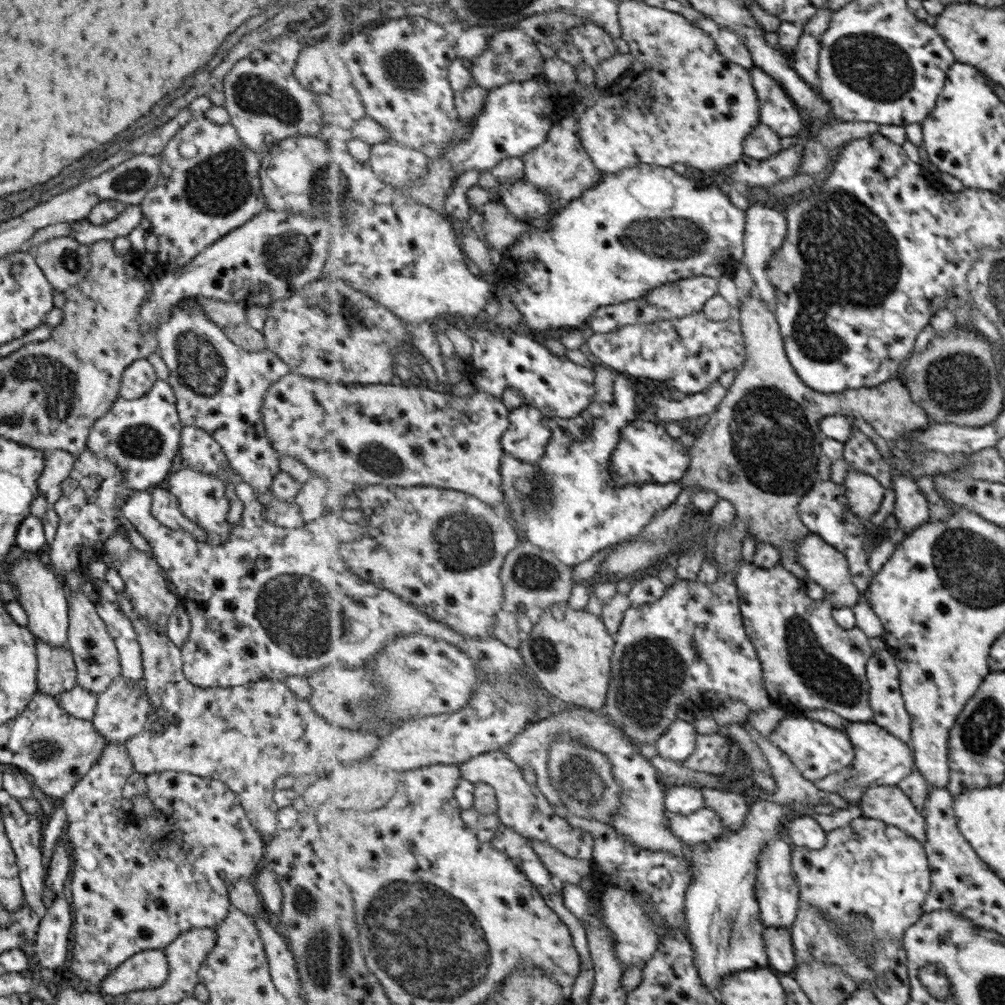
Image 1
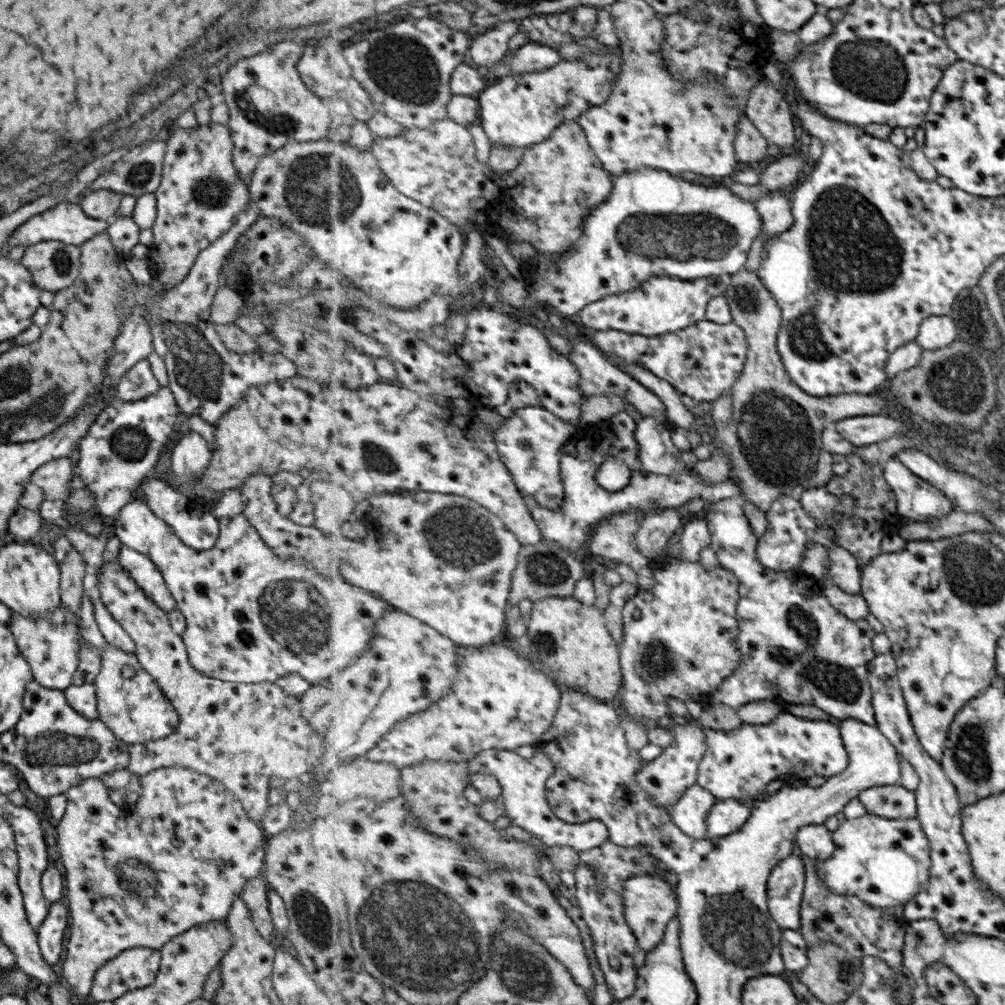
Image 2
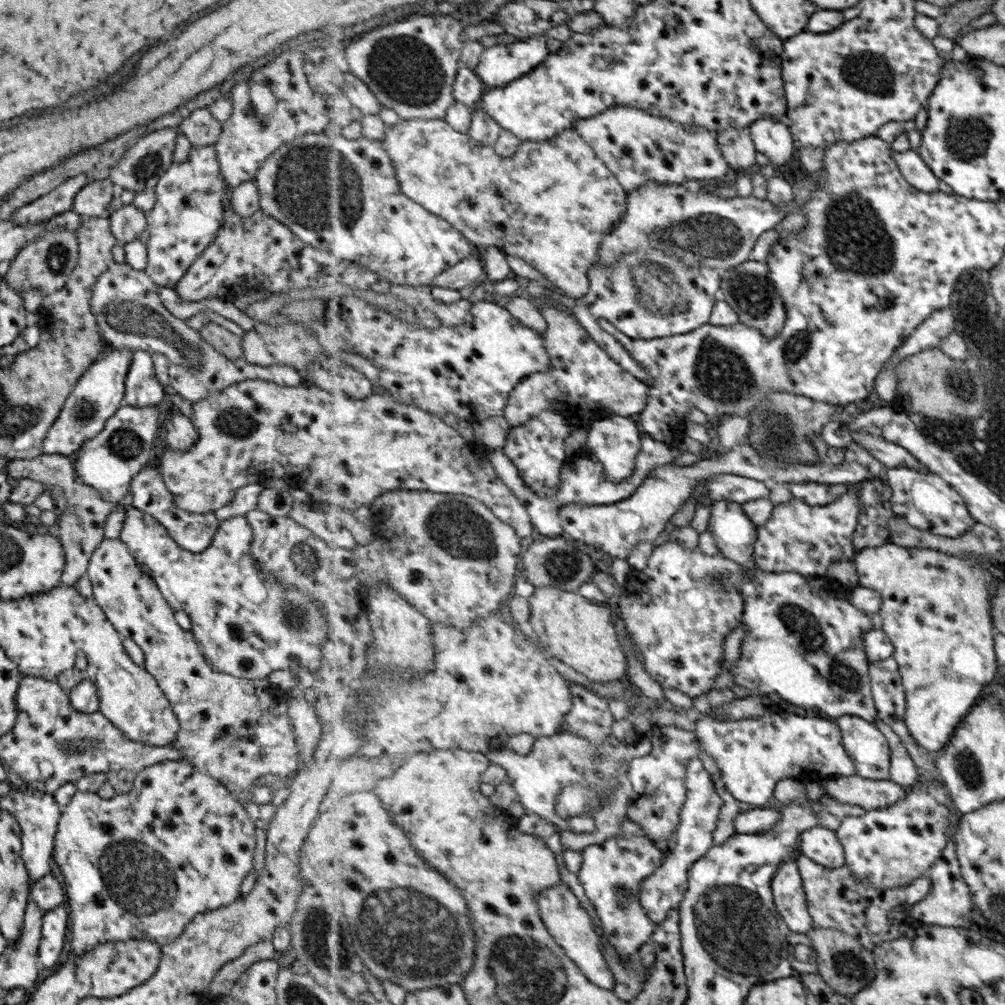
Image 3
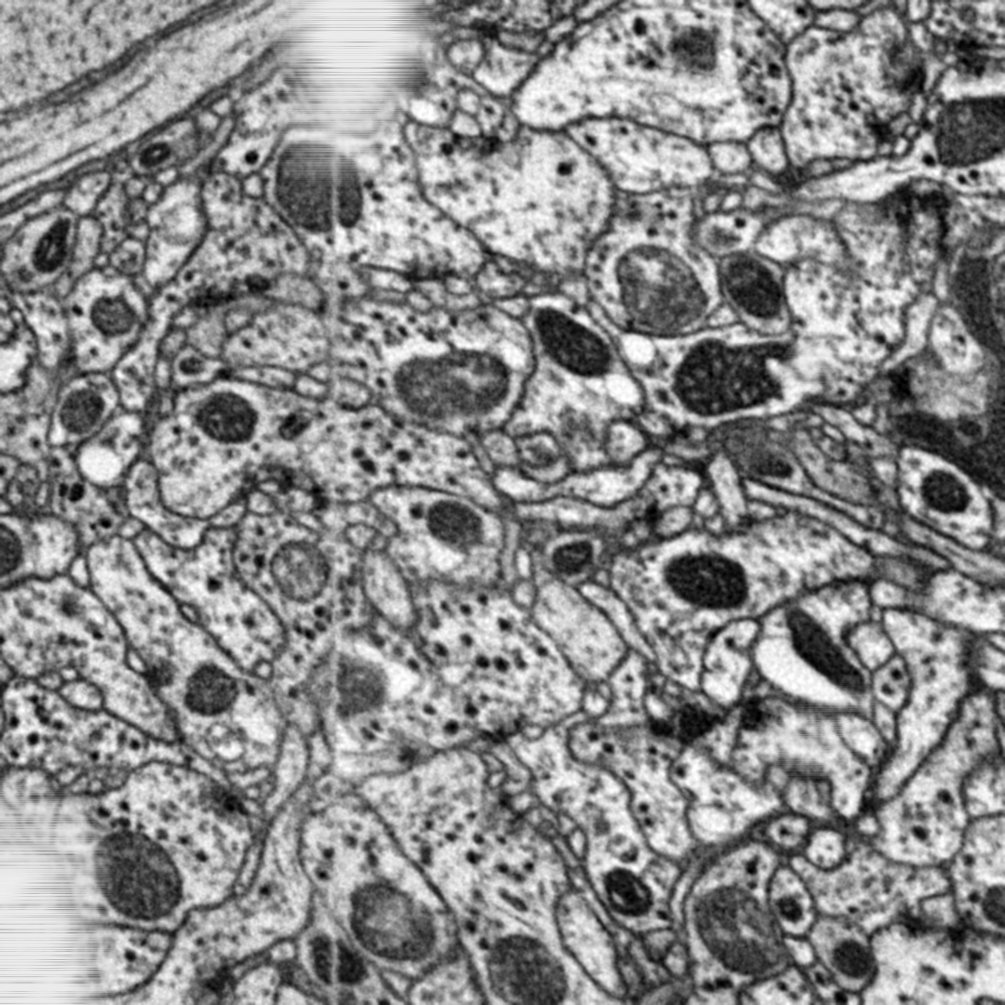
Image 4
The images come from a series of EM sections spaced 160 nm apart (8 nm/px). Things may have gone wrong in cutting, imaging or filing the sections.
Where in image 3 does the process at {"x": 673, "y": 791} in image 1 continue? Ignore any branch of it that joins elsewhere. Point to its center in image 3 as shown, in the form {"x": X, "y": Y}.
{"x": 664, "y": 890}

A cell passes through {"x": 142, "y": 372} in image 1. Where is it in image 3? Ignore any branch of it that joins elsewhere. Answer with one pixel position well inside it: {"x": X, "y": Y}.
{"x": 140, "y": 387}

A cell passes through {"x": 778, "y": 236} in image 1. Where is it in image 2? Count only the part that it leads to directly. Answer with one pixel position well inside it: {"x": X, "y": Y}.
{"x": 777, "y": 209}

